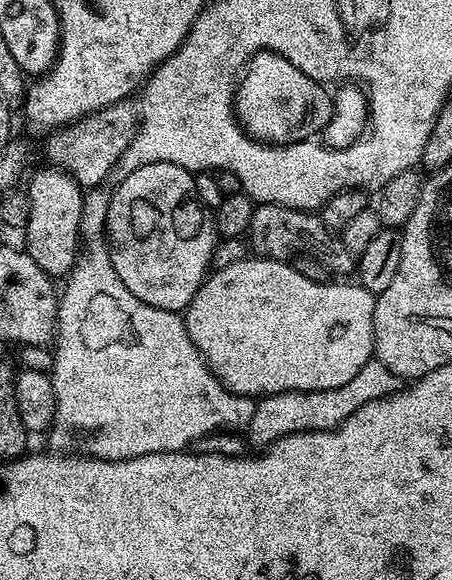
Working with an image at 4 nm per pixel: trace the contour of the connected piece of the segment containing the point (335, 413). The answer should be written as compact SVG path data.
M371 360L359 368L354 376L343 388L327 388L326 390L292 390L278 394L266 394L256 399L257 407L251 412L251 420L246 427L245 436L256 448L269 446L288 434L303 432L304 430L334 430L351 412L363 408L376 398L385 398L394 394L399 388L397 375L391 372L382 362Z

